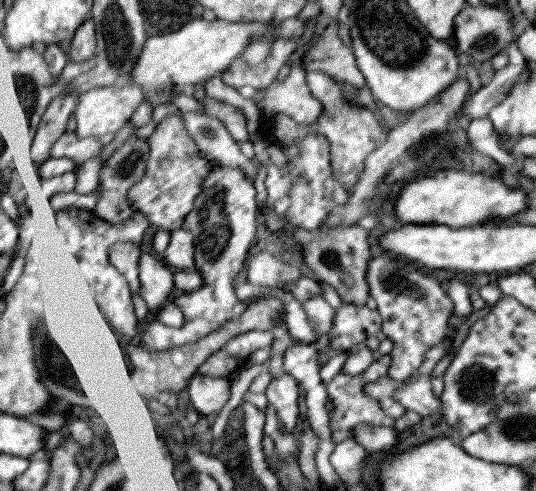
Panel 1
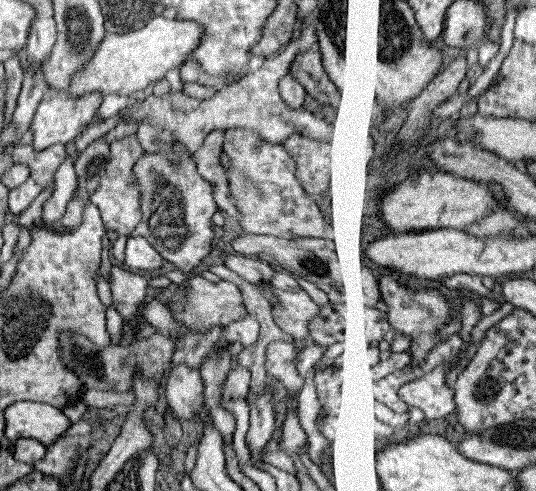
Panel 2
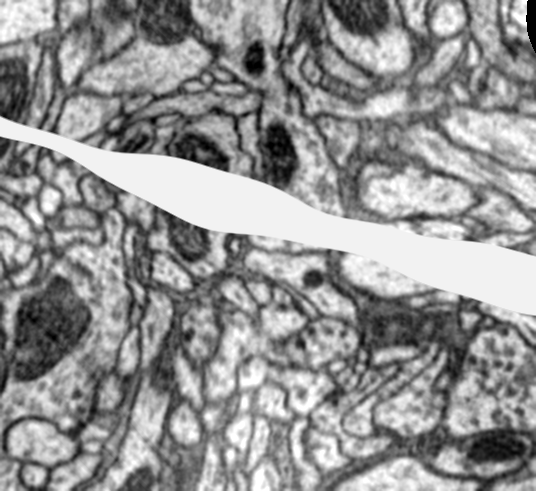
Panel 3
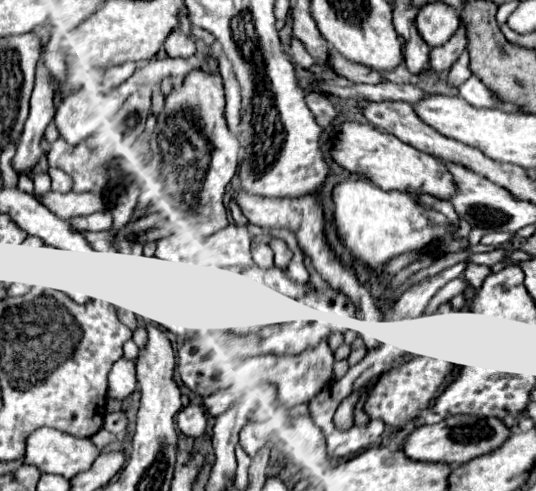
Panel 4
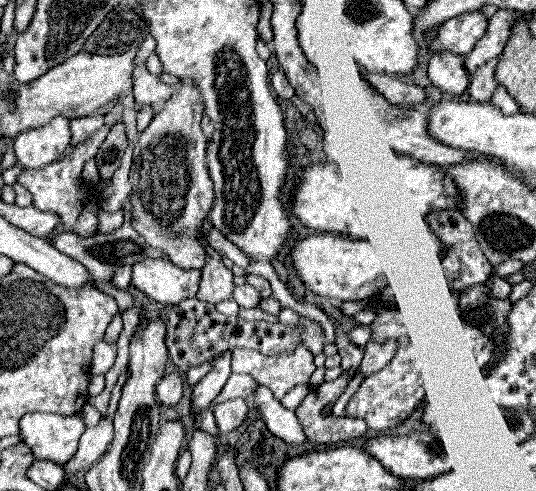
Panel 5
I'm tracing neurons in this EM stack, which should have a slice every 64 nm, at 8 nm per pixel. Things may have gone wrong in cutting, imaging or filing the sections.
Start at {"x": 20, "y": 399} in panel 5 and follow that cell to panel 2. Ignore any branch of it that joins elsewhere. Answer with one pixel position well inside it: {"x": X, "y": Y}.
{"x": 55, "y": 293}

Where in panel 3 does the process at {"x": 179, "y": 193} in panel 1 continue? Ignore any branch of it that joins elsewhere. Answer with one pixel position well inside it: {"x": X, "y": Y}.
{"x": 137, "y": 206}

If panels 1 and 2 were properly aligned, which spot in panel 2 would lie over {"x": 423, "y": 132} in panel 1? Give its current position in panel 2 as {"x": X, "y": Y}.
{"x": 416, "y": 134}

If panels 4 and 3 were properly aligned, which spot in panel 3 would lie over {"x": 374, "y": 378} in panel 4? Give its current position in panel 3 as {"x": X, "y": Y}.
{"x": 382, "y": 391}

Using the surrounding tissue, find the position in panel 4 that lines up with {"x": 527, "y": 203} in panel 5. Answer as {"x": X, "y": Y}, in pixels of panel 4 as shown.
{"x": 505, "y": 192}

